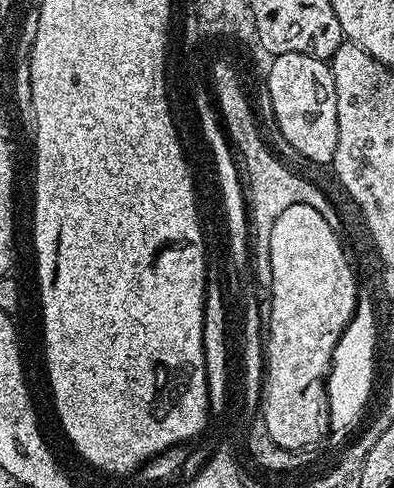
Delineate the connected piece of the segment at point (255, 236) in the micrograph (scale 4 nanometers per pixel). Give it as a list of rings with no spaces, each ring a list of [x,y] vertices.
[[[227,90],[227,94],[223,94],[223,107],[217,110],[218,117],[221,118],[227,114],[227,119],[222,122],[231,122],[231,130],[226,134],[230,145],[233,147],[236,155],[243,154],[243,162],[241,160],[241,174],[245,179],[245,201],[246,209],[249,211],[249,251],[250,265],[253,267],[254,277],[261,280],[266,279],[269,274],[269,251],[267,245],[271,239],[271,229],[277,220],[277,216],[281,216],[281,212],[285,212],[285,208],[289,208],[293,204],[301,204],[308,202],[310,206],[315,206],[321,211],[326,211],[327,198],[314,186],[311,182],[306,182],[299,174],[294,174],[285,163],[279,158],[274,158],[267,151],[267,146],[263,143],[263,138],[259,135],[259,126],[255,123],[255,114],[251,111],[252,99],[239,98],[241,90]]]

